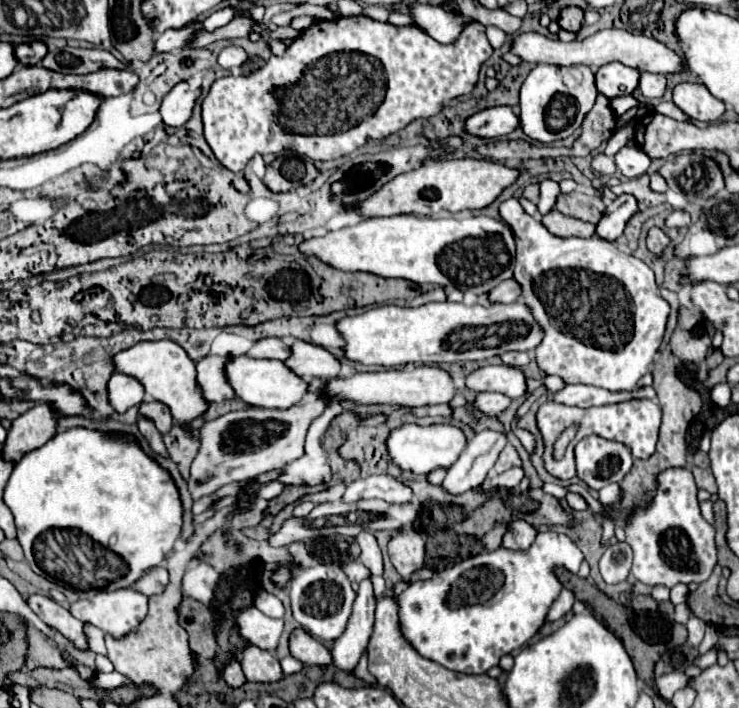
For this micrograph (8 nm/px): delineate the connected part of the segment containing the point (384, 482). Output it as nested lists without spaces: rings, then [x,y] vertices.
[[[371,475],[367,479],[353,481],[345,487],[345,503],[359,499],[383,499],[389,503],[405,503],[411,501],[411,489],[389,475]]]

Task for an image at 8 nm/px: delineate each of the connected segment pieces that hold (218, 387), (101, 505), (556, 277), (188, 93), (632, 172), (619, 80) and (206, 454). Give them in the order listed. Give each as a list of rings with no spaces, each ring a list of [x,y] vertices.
[[[207,355],[197,361],[197,381],[203,389],[203,397],[213,403],[221,403],[227,399],[235,399],[235,391],[227,385],[227,375],[223,373],[223,365],[227,365],[231,357]]]
[[[73,427],[69,431],[57,433],[43,447],[23,455],[23,459],[15,465],[11,473],[3,499],[15,515],[17,539],[23,545],[25,557],[31,557],[33,561],[35,561],[33,543],[43,531],[71,529],[71,527],[77,527],[93,541],[121,555],[129,571],[127,575],[109,585],[111,591],[131,587],[149,569],[157,567],[173,551],[173,545],[181,537],[183,527],[183,505],[173,477],[155,459],[151,459],[141,449],[137,439],[129,433],[103,433],[83,427]]]
[[[507,199],[499,207],[501,219],[511,227],[517,243],[515,279],[521,283],[523,301],[545,329],[541,345],[535,349],[537,365],[547,375],[559,375],[565,383],[597,385],[609,391],[629,391],[649,371],[661,345],[669,305],[657,293],[653,271],[637,257],[621,253],[613,243],[589,237],[555,237],[535,217],[527,215],[517,199]]]
[[[177,83],[165,97],[161,103],[161,117],[163,123],[169,127],[183,127],[193,111],[195,99],[199,97],[199,89],[189,89],[187,83]]]
[[[623,147],[615,155],[615,165],[625,177],[635,179],[635,177],[643,175],[649,169],[651,159],[639,147]]]
[[[619,63],[603,65],[595,73],[595,87],[607,99],[631,95],[637,89],[637,83],[639,83],[639,71]]]
[[[311,391],[299,405],[285,411],[249,407],[247,411],[231,411],[219,419],[207,421],[201,429],[199,455],[191,465],[191,477],[187,481],[193,499],[209,495],[227,483],[251,479],[303,457],[309,423],[319,417],[323,409],[325,401]]]

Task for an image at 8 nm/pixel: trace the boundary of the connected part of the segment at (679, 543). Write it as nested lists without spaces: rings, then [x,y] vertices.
[[[667,469],[659,473],[659,489],[647,509],[635,513],[625,527],[627,543],[633,549],[633,569],[637,581],[645,585],[663,585],[667,589],[677,583],[703,583],[717,565],[715,527],[709,525],[699,511],[697,487],[689,469]]]

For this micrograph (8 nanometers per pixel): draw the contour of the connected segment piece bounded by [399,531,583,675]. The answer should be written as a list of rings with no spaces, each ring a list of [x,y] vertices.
[[[555,531],[537,533],[537,539],[527,551],[495,549],[469,557],[449,569],[437,571],[429,581],[415,581],[399,595],[399,621],[405,639],[427,659],[459,673],[481,675],[499,663],[503,655],[521,649],[545,623],[545,615],[551,603],[563,589],[555,575],[557,567],[565,567],[571,573],[579,571],[583,561],[581,549],[567,537]]]

